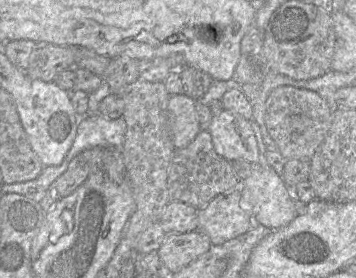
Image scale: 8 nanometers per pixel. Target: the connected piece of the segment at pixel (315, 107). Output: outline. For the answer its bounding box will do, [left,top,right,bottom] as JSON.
[265,86,333,161]

